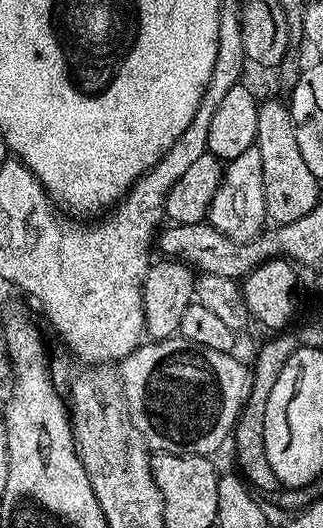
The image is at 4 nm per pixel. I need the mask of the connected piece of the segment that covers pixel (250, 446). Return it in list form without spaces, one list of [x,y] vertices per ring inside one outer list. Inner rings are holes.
[[[280,332],[275,336],[268,336],[268,339],[261,344],[256,359],[250,362],[252,387],[244,402],[244,407],[240,409],[236,426],[232,429],[230,446],[236,449],[236,462],[240,465],[239,473],[249,487],[256,492],[261,492],[260,490],[276,492],[281,489],[279,480],[270,468],[270,460],[266,460],[264,455],[264,413],[266,412],[266,400],[270,400],[270,388],[274,388],[282,368],[286,368],[286,360],[290,360],[290,356],[299,346],[304,346],[304,338],[300,338],[295,332]]]

